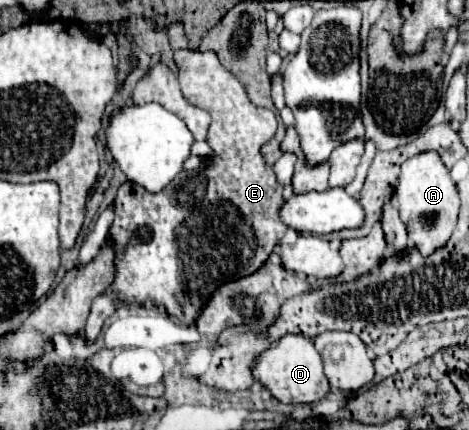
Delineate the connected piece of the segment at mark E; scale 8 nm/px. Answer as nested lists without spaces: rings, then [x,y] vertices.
[[[175,51],[173,59],[179,69],[177,77],[183,95],[187,95],[187,99],[197,107],[205,109],[213,119],[209,129],[217,131],[209,131],[207,135],[213,153],[201,169],[179,173],[159,193],[149,193],[131,181],[125,181],[119,187],[113,201],[115,221],[109,229],[109,237],[117,247],[117,277],[111,289],[121,297],[121,303],[145,303],[145,299],[153,299],[153,303],[163,305],[169,315],[189,325],[195,321],[201,305],[205,305],[205,297],[209,297],[221,281],[233,281],[255,273],[285,235],[287,227],[277,215],[283,201],[283,185],[277,181],[273,167],[269,167],[261,155],[261,147],[277,129],[277,121],[273,121],[275,113],[253,105],[239,77],[223,67],[213,51]]]

